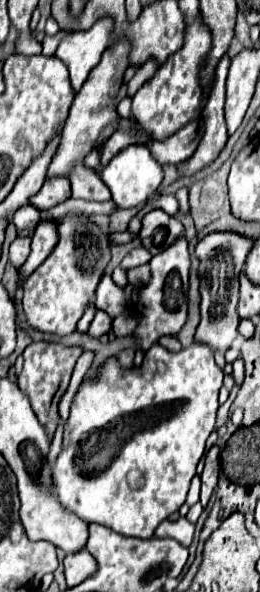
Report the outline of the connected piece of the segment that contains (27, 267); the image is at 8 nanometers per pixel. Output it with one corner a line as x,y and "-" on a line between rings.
42,220
32,236
32,252
24,266
20,268
20,278
28,278
40,264
50,256
54,244
58,242
58,222
56,220

